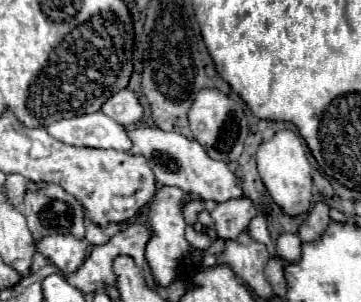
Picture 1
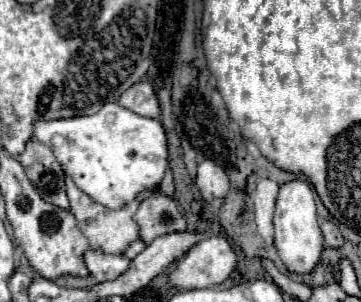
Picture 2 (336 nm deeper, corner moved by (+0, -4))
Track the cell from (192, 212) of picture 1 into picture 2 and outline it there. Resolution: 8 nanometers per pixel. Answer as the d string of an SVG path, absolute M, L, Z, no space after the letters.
M159 190L139 204L135 222L139 226L139 238L147 246L163 234L185 230L185 220L177 208L177 202L169 196L163 196Z

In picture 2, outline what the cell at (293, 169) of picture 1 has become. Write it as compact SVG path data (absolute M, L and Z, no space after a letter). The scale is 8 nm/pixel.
M293 180L279 188L273 224L275 224L275 248L285 268L293 274L311 274L319 264L323 252L323 234L317 222L313 190L307 182Z

